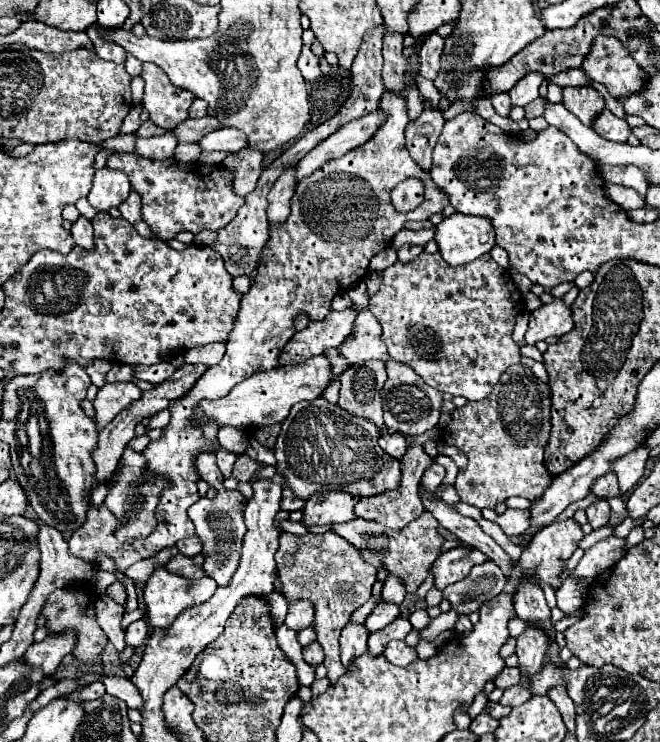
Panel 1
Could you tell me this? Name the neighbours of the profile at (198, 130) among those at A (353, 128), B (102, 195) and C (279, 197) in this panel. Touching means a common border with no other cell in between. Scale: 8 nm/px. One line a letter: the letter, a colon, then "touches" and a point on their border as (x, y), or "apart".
A: apart
B: apart
C: apart

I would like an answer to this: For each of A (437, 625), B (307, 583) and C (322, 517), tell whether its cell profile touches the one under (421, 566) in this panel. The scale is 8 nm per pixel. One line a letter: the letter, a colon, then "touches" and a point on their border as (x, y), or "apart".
A: apart
B: touches (357, 549)
C: touches (342, 522)

